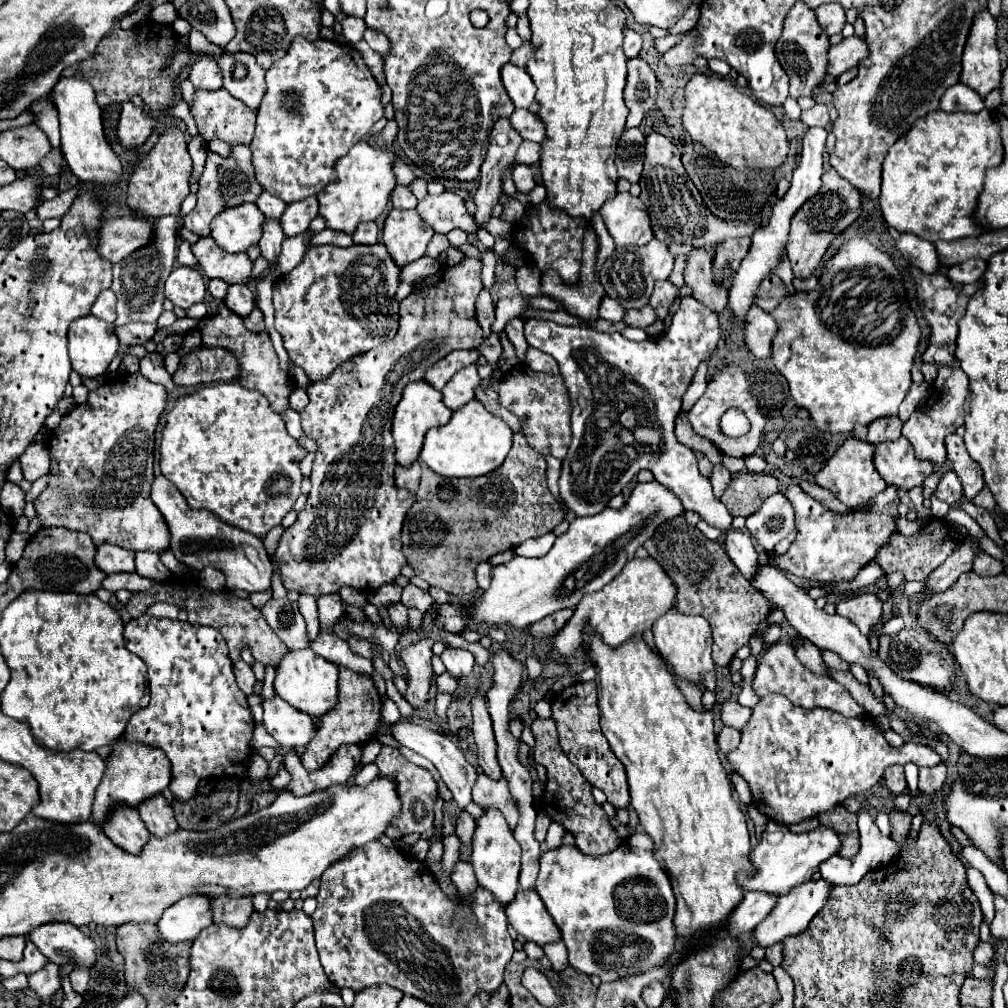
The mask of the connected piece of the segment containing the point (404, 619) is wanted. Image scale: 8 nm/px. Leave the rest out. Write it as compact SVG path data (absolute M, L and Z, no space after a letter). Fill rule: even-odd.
M394 603L388 607L388 615L392 619L394 625L398 627L404 627L408 623L408 609L402 605L402 603Z

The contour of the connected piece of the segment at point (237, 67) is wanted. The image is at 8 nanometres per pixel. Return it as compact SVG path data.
M238 53L222 55L216 61L222 69L224 87L230 91L230 95L244 101L250 109L258 109L262 95L266 91L266 71L256 63L256 59L248 53Z

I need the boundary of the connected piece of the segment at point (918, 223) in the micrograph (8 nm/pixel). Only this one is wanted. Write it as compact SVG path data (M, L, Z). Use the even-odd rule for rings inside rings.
M988 109L980 113L946 113L936 111L926 119L916 121L912 129L900 137L888 151L882 167L882 193L880 207L886 223L902 233L912 233L924 241L958 241L966 237L982 235L984 227L976 221L978 197L984 187L986 171L998 167L1004 159L1004 147L1000 139L1000 127L996 115Z

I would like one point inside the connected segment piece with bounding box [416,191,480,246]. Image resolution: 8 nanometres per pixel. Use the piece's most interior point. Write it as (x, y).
(447, 211)

